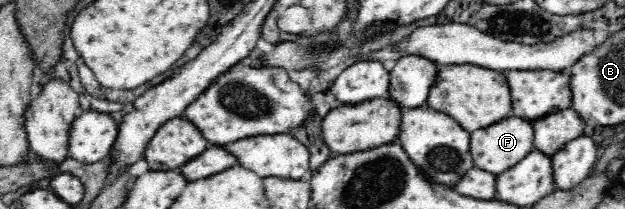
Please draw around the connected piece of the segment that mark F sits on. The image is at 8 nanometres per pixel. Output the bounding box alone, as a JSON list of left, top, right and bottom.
[471,115,534,174]

